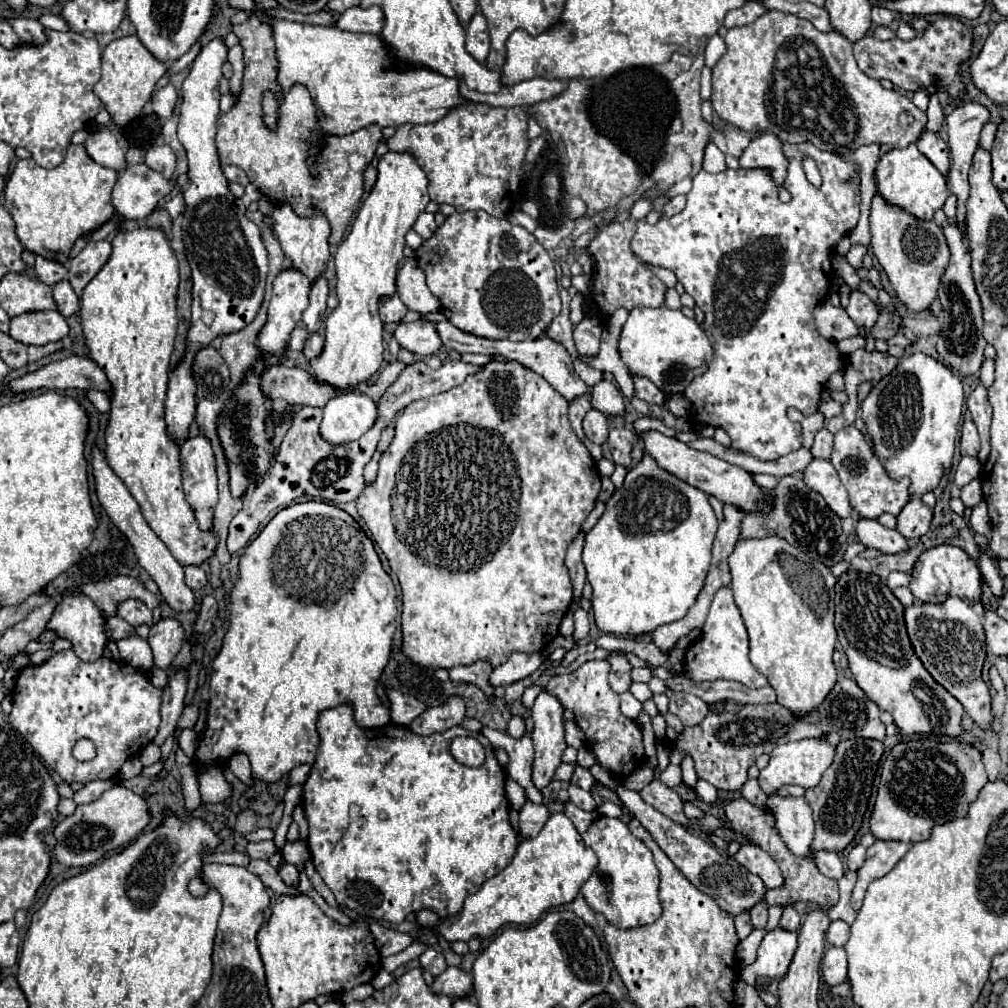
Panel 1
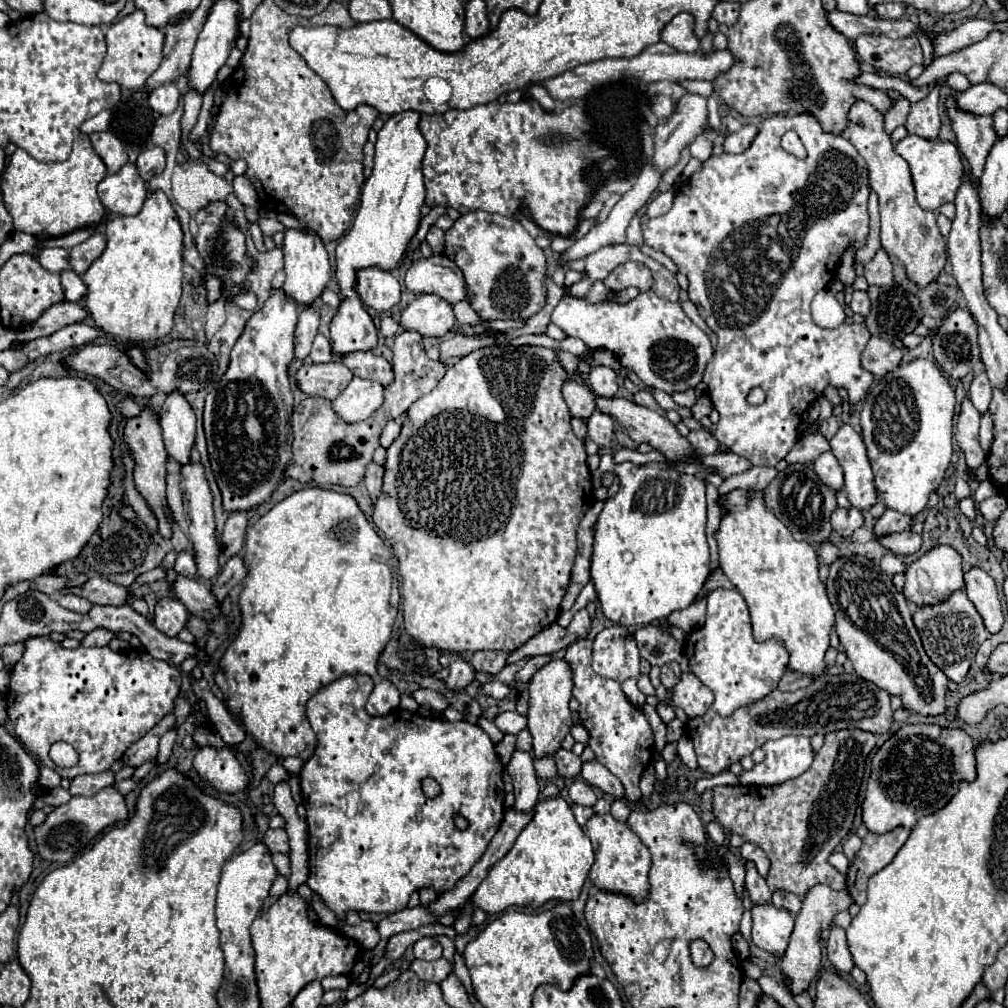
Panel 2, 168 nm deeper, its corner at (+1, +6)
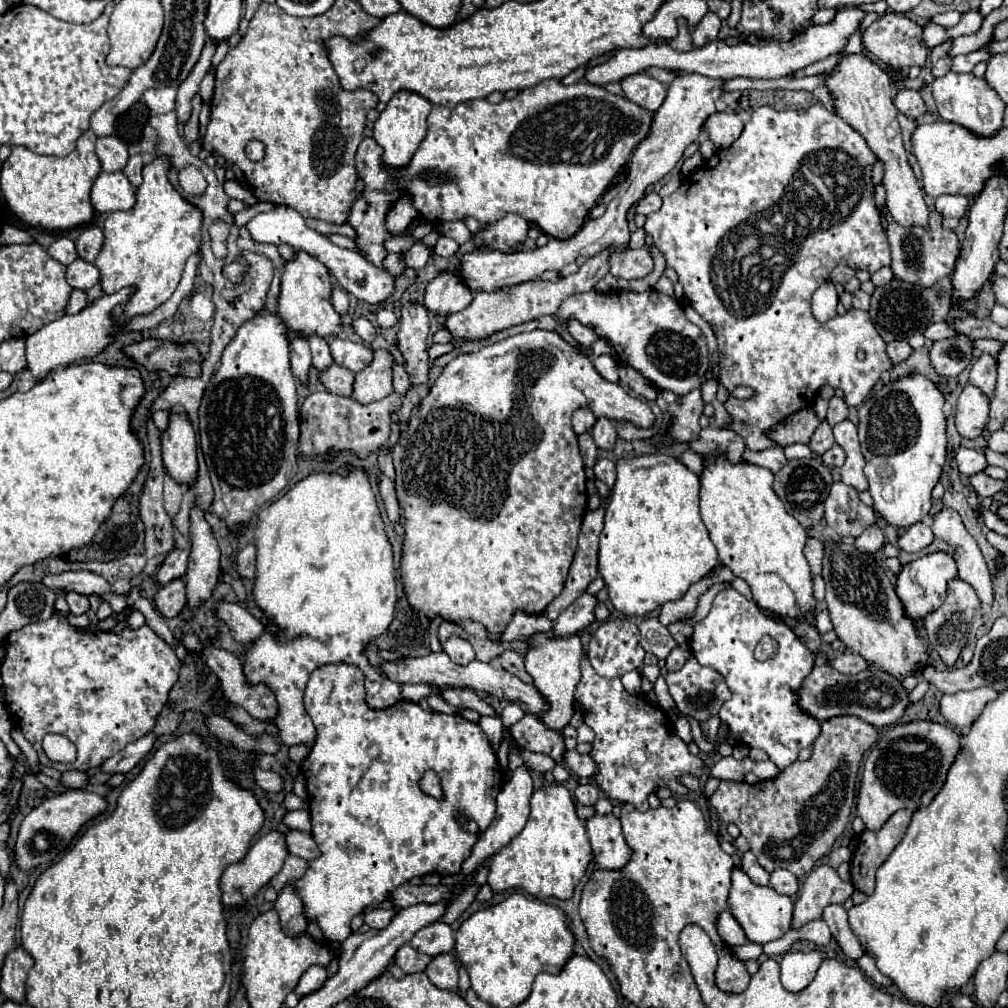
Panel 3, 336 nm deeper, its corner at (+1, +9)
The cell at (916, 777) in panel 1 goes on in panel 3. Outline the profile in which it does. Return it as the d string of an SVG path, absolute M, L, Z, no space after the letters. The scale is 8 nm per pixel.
M909 722L887 730L871 748L863 766L863 778L857 796L857 816L865 822L865 828L881 830L881 826L897 810L915 812L925 808L945 784L947 770L957 752L959 734L943 724Z

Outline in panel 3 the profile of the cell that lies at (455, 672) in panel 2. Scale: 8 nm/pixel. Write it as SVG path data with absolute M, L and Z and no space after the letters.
M451 636L447 638L447 642L443 642L443 650L447 652L447 656L457 662L457 664L469 664L471 660L475 660L475 650L473 646L459 638L459 636Z

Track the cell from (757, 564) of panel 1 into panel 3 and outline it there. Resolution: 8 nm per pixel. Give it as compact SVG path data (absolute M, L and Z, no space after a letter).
M721 454L715 458L703 458L699 480L701 518L711 534L719 560L751 586L753 600L761 608L797 618L797 638L817 654L821 648L821 634L805 622L805 616L817 606L809 564L803 556L807 532L785 510L781 498L775 494L773 472L743 460L731 464L729 458Z

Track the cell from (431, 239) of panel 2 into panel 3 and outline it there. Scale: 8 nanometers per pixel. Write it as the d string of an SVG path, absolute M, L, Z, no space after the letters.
M441 236L439 242L435 244L437 256L453 256L457 250L459 250L459 244L453 238L447 238L447 236Z

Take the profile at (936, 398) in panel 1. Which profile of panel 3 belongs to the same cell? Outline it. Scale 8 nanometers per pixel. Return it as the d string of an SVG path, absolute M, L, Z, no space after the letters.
M915 372L907 378L885 384L881 390L871 392L863 406L859 406L859 442L867 462L865 476L869 478L869 494L873 498L875 512L879 512L881 518L891 526L909 528L921 522L931 510L931 490L941 476L947 450L943 404L945 398L939 388Z

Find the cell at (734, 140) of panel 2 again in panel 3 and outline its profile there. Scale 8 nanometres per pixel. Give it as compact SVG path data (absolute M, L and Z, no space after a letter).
M715 112L705 120L705 126L703 126L703 132L707 134L707 138L719 150L729 148L739 138L741 130L743 130L743 122L733 112Z

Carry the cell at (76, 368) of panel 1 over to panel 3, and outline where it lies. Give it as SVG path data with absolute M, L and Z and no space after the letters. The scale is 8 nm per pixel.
M143 340L139 344L125 346L125 352L147 370L167 370L173 376L195 378L201 374L203 356L193 344L175 346L171 342Z

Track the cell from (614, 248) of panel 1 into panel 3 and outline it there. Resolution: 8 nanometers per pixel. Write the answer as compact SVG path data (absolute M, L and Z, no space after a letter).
M647 248L639 250L615 250L609 254L609 272L615 278L643 278L653 270L653 258Z

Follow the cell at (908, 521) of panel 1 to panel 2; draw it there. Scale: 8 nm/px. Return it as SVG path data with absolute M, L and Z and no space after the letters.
M887 509L883 513L883 517L877 519L875 523L875 535L887 535L887 533L895 533L895 531L907 531L913 525L913 517L909 515L901 515L895 509Z

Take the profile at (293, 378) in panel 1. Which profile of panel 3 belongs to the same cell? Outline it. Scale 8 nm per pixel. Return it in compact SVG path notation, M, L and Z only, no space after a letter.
M331 364L323 374L321 374L321 382L325 384L325 388L337 396L349 396L349 378L353 374L339 366L339 364Z

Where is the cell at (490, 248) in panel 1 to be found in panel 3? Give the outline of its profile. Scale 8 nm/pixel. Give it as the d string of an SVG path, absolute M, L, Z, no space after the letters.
M509 214L495 224L487 224L483 232L475 234L475 242L493 246L495 250L501 252L513 252L515 246L527 238L527 230L529 224L521 216Z

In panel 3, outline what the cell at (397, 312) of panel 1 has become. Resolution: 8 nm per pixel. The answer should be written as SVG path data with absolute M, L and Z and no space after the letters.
M277 206L275 210L267 212L267 214L257 214L253 216L245 228L249 230L251 238L255 242L265 242L265 244L289 244L293 246L297 252L303 250L307 254L311 254L313 258L317 258L321 264L327 266L329 272L333 272L333 276L339 280L339 284L353 296L357 296L359 300L363 302L369 302L369 304L379 304L383 302L393 290L395 290L395 282L393 282L393 276L383 270L383 268L377 268L373 266L371 262L367 262L361 254L353 252L353 250L347 250L347 248L339 248L335 246L327 236L311 230L307 224L305 224L305 218L295 212L293 208L289 206Z

